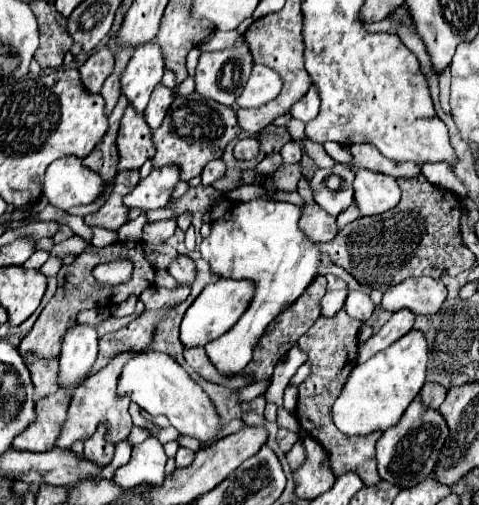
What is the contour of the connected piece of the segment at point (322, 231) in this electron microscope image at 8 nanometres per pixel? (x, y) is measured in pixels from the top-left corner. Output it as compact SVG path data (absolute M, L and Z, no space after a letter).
M300 179L298 193L304 199L302 217L300 217L300 231L314 243L324 243L324 241L332 239L338 233L336 217L328 215L326 211L322 211L320 205L314 203L312 189L306 179Z

